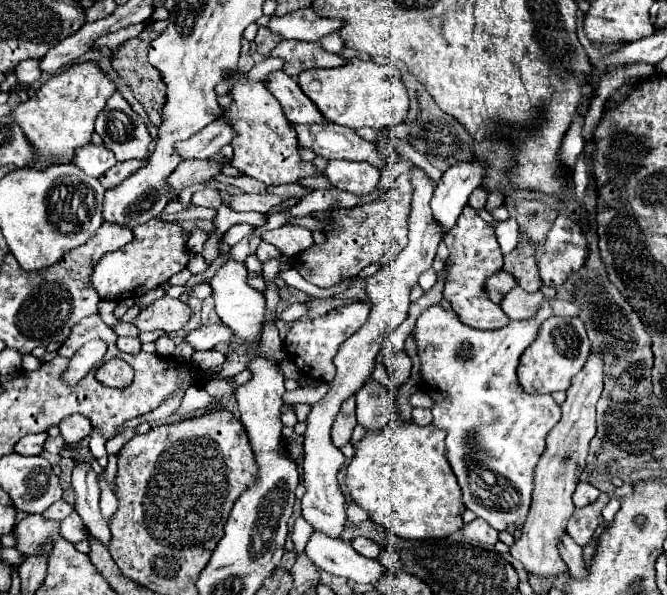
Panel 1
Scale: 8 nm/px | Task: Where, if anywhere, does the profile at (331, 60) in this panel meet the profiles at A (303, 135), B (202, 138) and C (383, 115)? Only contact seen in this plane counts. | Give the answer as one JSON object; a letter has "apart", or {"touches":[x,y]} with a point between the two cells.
{"A":"apart","B":"apart","C":{"touches":[321,67]}}

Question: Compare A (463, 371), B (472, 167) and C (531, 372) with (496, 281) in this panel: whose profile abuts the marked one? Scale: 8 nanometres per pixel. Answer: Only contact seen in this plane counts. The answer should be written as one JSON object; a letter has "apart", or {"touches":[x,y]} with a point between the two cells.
{"A":"apart","B":"apart","C":"apart"}

